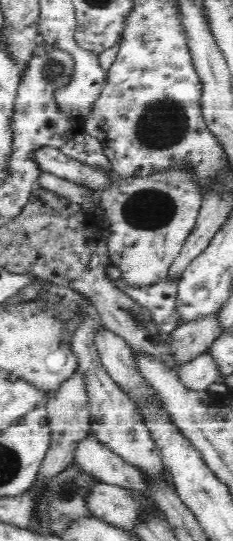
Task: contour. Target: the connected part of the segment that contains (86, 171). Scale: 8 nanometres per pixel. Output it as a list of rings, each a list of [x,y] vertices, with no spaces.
[[[50,145],[42,146],[34,148],[32,155],[32,161],[36,162],[36,166],[41,171],[48,171],[73,182],[83,180],[87,183],[87,187],[93,187],[93,189],[98,190],[111,183],[100,170],[94,170],[94,168],[84,165],[82,162],[64,154],[56,147],[51,147]]]

